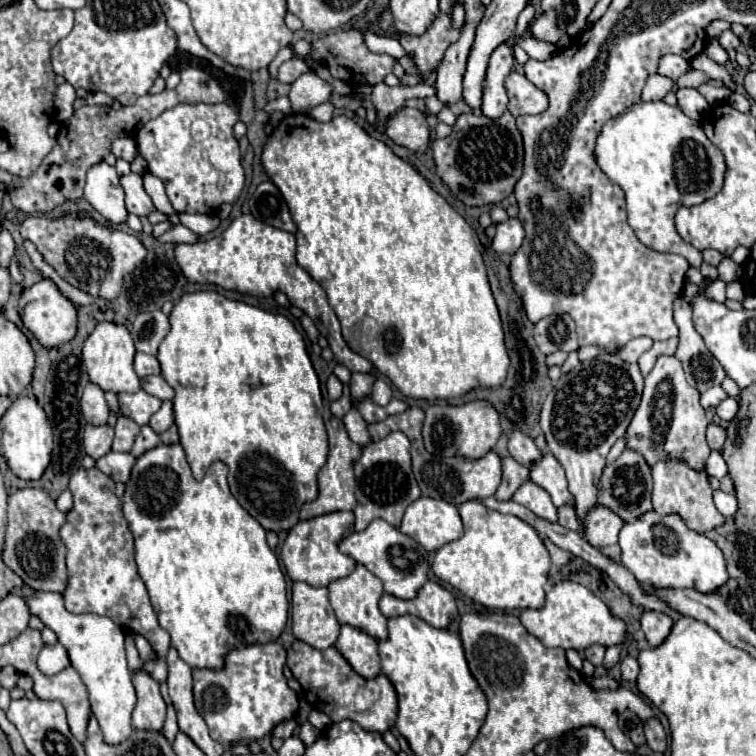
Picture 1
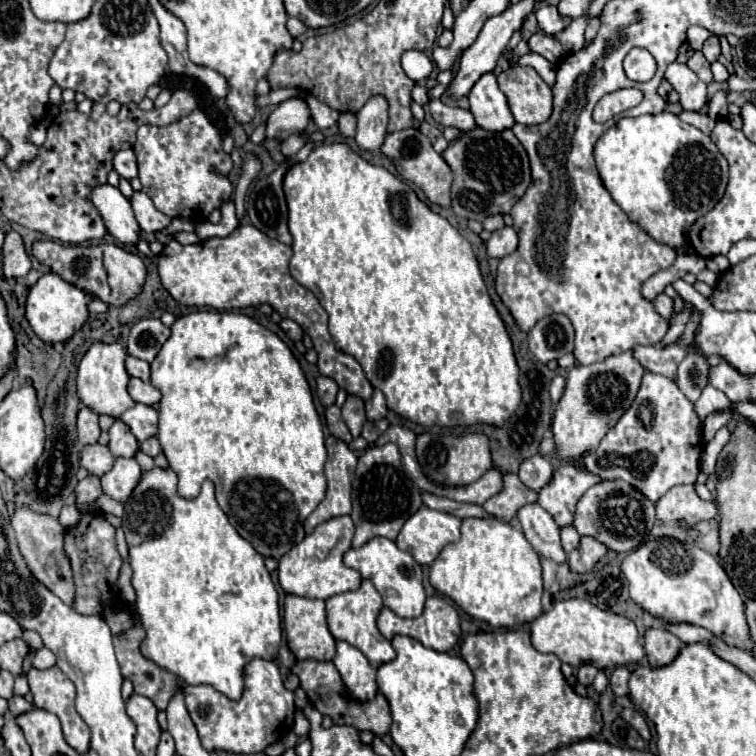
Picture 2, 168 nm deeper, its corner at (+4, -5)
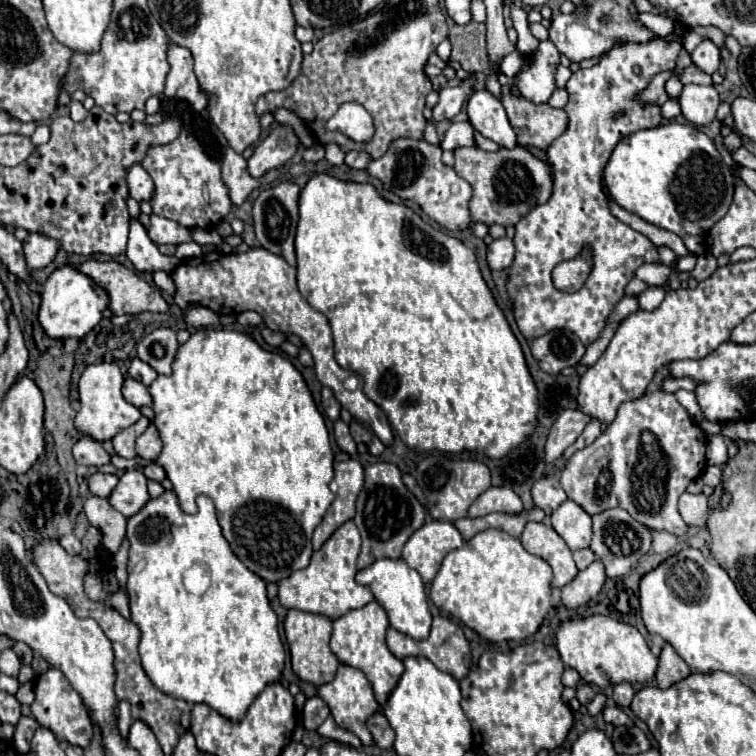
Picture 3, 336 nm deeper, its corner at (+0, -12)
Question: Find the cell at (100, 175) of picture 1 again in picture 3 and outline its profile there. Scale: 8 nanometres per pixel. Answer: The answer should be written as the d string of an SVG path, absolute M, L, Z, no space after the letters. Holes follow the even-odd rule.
M130 220L130 236L128 236L128 250L126 256L134 264L138 272L154 274L158 270L174 272L174 268L180 264L176 256L164 256L158 246L150 240L146 228L138 220Z

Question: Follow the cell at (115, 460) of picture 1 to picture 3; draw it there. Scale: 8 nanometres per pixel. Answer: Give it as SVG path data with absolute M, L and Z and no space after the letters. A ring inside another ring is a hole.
M126 470L120 476L114 492L108 496L112 508L116 508L126 518L134 516L134 512L140 512L148 500L150 496L146 490L146 476L140 470Z

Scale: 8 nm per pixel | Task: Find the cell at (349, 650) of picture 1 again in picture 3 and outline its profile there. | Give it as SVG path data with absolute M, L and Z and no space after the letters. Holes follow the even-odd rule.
M340 664L336 678L332 682L328 682L326 686L320 686L316 694L328 704L328 708L330 708L330 712L332 712L332 716L340 728L356 734L364 746L372 744L372 736L366 728L366 720L368 720L368 716L372 716L378 710L378 702L374 698L374 692L372 692L368 678L360 670Z

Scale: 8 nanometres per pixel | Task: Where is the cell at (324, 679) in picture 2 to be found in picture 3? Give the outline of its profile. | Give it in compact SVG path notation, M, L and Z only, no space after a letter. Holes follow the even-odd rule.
M376 712L374 716L370 716L368 718L368 730L370 730L370 734L374 738L374 744L378 748L382 748L382 750L392 748L392 744L394 744L394 730L390 728L390 724L388 724L384 714Z

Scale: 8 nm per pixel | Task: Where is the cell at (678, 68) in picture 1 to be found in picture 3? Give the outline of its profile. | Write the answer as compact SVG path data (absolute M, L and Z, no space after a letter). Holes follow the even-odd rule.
M686 84L680 94L682 116L696 126L710 124L716 118L718 104L720 104L720 98L714 86Z

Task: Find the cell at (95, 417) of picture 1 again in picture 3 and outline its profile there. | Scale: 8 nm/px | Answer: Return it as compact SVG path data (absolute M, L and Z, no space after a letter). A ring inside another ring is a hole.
M82 436L74 448L72 448L72 454L74 454L74 460L82 466L104 466L110 462L110 454L102 448L100 442L92 440L90 436Z

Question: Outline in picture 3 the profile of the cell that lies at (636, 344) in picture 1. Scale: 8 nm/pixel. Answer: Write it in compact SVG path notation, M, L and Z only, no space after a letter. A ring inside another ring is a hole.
M678 390L678 392L676 392L676 398L678 398L678 402L688 410L690 418L694 420L694 424L700 424L700 422L704 420L702 410L700 410L700 406L698 406L698 402L696 402L696 394L694 394L694 392Z

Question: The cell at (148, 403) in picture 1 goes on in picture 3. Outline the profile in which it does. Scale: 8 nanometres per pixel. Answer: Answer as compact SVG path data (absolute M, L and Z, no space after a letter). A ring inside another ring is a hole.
M150 424L146 428L146 432L136 440L136 454L146 460L146 462L154 462L162 452L162 440L158 436L158 430L154 424Z

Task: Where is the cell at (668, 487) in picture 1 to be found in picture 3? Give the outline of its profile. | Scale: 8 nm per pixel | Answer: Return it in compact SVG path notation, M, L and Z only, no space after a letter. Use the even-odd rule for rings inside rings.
M684 492L678 502L678 512L688 526L704 526L708 516L708 498L704 494Z

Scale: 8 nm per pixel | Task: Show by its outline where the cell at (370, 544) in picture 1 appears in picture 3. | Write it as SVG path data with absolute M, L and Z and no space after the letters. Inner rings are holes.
M378 560L372 566L360 570L356 574L356 582L362 584L364 588L370 588L376 602L386 610L390 626L414 640L426 640L426 636L430 634L430 626L432 626L432 616L428 610L428 602L426 602L426 590L424 590L424 582L420 578L420 574L410 568L404 560Z

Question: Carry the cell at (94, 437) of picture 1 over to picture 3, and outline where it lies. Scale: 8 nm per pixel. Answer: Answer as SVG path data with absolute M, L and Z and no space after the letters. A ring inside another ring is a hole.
M96 472L88 478L88 488L90 488L90 494L94 496L100 496L100 498L108 498L110 492L116 488L118 484L118 476L114 474L102 474L102 472Z

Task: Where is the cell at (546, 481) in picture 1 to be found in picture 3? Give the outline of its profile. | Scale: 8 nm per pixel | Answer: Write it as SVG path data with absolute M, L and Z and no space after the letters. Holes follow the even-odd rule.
M566 500L552 512L552 526L564 538L570 550L588 548L592 540L592 518L572 500Z

